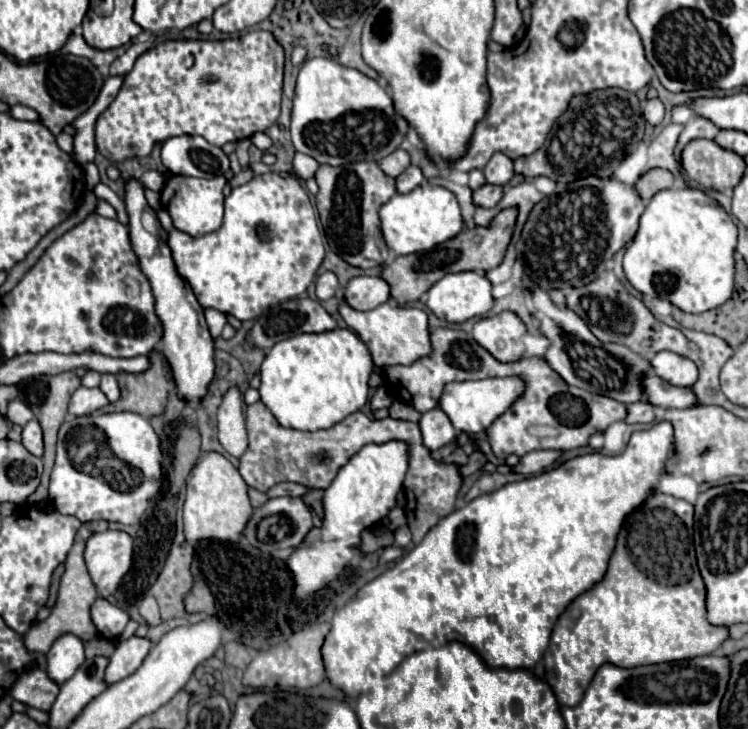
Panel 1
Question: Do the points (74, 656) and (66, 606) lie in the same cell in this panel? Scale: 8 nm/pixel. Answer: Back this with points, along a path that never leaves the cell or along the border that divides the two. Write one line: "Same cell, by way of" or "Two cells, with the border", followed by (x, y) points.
Two cells, with the border (45, 655), (52, 648), (52, 644), (60, 636), (64, 636), (67, 633), (74, 634), (74, 636), (83, 640), (84, 643)

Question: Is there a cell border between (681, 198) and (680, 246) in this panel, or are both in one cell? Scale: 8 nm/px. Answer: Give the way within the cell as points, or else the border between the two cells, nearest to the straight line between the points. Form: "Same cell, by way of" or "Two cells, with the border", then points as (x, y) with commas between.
Same cell, by way of (681, 218), (678, 238)

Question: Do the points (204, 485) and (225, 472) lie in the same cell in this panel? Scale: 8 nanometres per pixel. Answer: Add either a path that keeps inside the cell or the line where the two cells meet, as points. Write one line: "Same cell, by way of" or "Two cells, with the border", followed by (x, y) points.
Same cell, by way of (214, 480)

